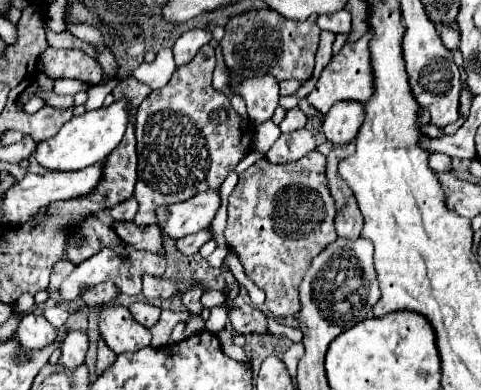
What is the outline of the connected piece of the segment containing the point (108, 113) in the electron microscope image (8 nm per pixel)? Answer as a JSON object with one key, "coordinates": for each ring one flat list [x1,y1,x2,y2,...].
{"coordinates":[[115,99,109,107,99,107,95,111,85,111,83,115,73,117,55,137,37,143,37,161,51,171,79,171,97,161,103,161,121,143,129,125,129,113,131,101]]}

